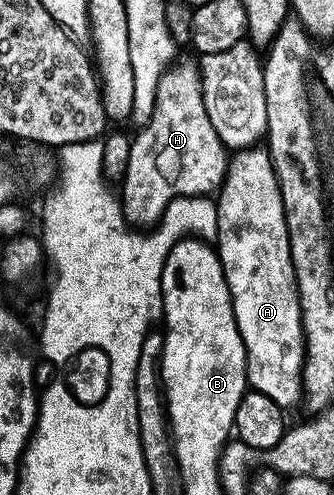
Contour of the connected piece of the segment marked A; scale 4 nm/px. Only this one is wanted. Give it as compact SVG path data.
M267 147L233 151L228 173L218 192L218 230L214 244L232 295L244 353L248 356L248 383L251 391L266 394L280 408L291 410L296 403L301 403L304 394L304 319L280 183Z

